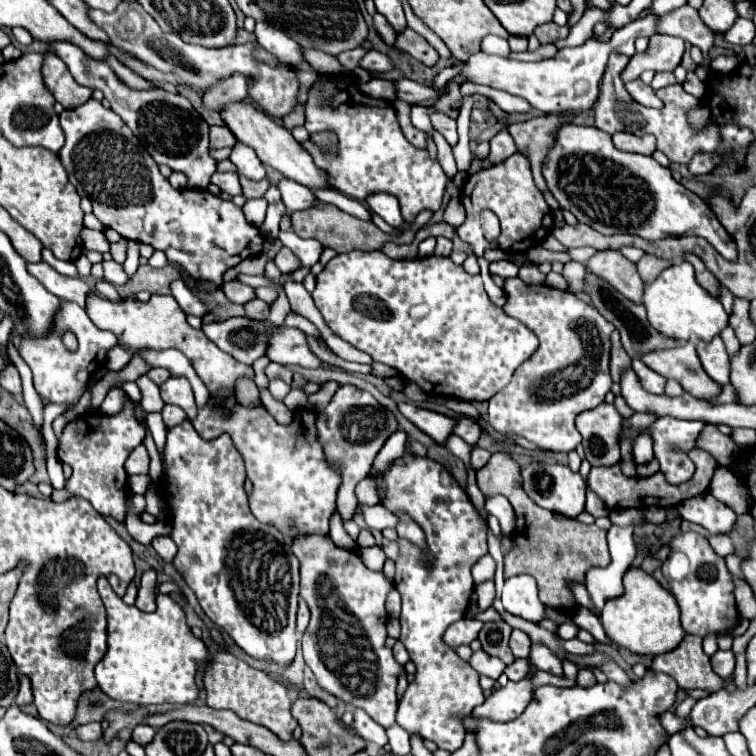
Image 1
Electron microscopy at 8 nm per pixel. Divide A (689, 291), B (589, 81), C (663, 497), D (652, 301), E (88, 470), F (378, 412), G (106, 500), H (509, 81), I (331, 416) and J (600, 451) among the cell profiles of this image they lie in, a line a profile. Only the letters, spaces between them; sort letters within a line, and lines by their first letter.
A D
B H
C
E G
F I
J

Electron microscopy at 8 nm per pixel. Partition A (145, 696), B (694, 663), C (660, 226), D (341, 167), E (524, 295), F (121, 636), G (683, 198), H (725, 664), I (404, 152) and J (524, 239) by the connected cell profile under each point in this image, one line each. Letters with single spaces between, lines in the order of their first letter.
A F
B
C G
D I
E
H
J

